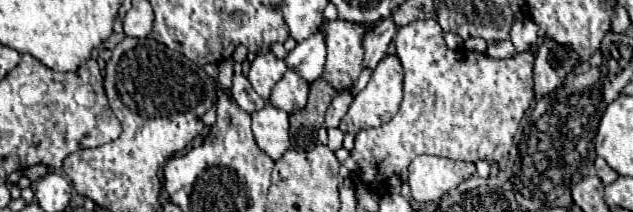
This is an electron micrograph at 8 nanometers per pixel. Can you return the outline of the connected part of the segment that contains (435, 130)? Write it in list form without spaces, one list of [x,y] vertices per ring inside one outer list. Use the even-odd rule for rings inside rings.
[[[432,18],[400,28],[394,42],[404,68],[404,98],[392,120],[356,134],[356,146],[350,152],[358,164],[354,182],[366,184],[370,192],[384,196],[386,178],[390,174],[406,176],[408,164],[420,154],[470,162],[484,158],[504,168],[512,138],[534,100],[534,56],[520,52],[508,60],[492,60],[464,48],[448,50],[442,28]]]

